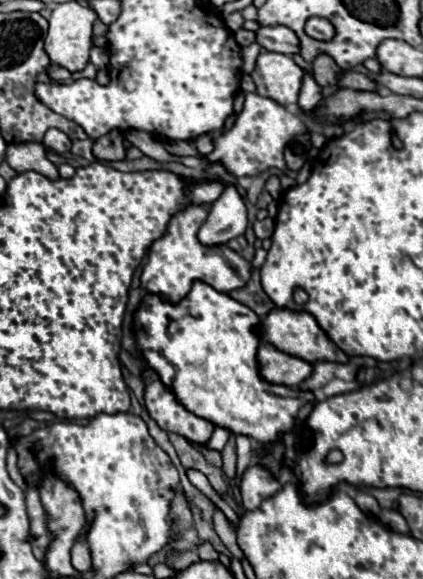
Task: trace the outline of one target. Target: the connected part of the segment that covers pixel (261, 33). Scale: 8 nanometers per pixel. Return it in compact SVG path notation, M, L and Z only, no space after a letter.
M262 26L260 30L256 30L256 42L270 52L280 52L288 56L300 54L298 36L294 36L294 32L286 26Z

